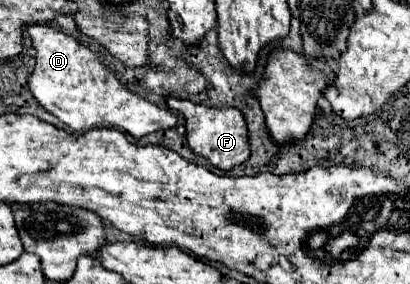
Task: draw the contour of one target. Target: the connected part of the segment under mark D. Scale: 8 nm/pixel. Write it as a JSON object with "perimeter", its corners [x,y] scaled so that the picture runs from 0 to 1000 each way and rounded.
{"perimeter":[[[80,85],[66,99],[80,169],[90,176],[90,232],[71,275],[71,317],[90,359],[163,437],[178,465],[202,465],[241,444],[290,451],[324,486],[349,486],[383,458],[407,458],[432,437],[432,401],[344,345],[310,317],[280,261],[241,211],[241,197],[212,162],[193,155],[178,127],[163,127],[124,92]]]}

